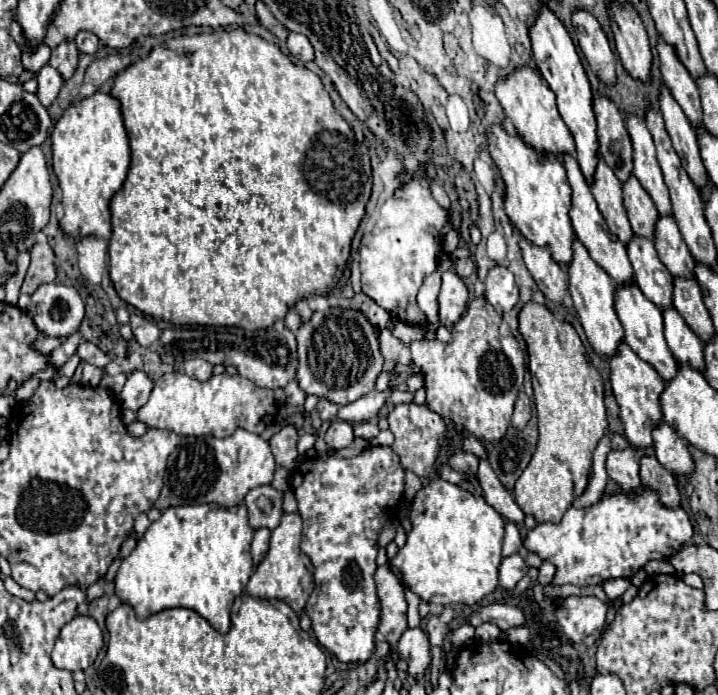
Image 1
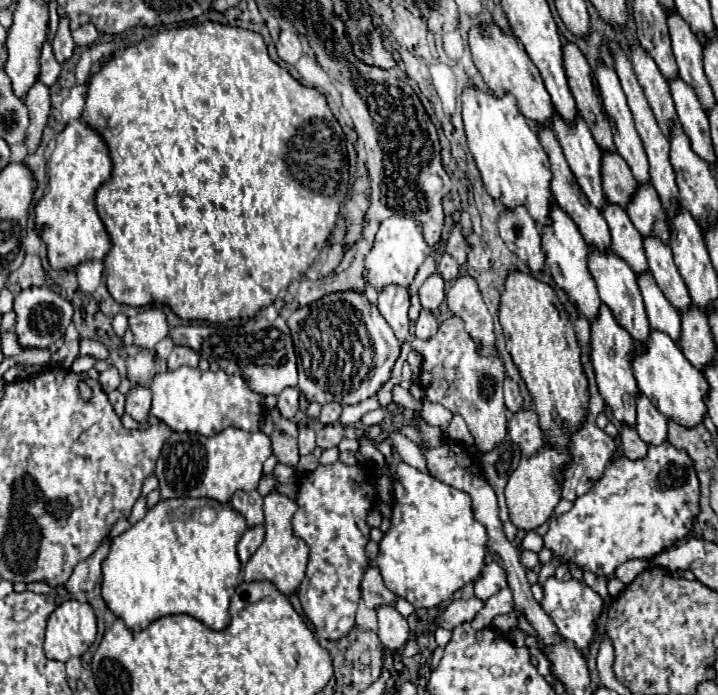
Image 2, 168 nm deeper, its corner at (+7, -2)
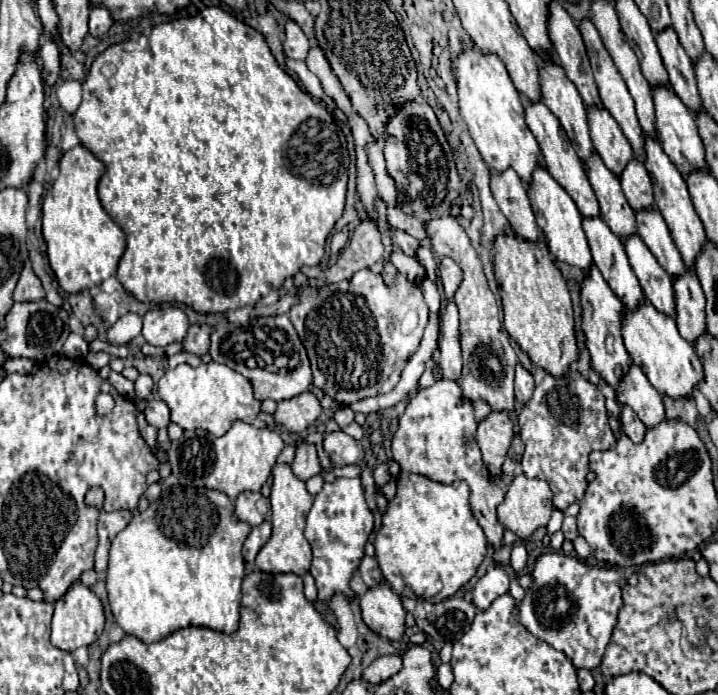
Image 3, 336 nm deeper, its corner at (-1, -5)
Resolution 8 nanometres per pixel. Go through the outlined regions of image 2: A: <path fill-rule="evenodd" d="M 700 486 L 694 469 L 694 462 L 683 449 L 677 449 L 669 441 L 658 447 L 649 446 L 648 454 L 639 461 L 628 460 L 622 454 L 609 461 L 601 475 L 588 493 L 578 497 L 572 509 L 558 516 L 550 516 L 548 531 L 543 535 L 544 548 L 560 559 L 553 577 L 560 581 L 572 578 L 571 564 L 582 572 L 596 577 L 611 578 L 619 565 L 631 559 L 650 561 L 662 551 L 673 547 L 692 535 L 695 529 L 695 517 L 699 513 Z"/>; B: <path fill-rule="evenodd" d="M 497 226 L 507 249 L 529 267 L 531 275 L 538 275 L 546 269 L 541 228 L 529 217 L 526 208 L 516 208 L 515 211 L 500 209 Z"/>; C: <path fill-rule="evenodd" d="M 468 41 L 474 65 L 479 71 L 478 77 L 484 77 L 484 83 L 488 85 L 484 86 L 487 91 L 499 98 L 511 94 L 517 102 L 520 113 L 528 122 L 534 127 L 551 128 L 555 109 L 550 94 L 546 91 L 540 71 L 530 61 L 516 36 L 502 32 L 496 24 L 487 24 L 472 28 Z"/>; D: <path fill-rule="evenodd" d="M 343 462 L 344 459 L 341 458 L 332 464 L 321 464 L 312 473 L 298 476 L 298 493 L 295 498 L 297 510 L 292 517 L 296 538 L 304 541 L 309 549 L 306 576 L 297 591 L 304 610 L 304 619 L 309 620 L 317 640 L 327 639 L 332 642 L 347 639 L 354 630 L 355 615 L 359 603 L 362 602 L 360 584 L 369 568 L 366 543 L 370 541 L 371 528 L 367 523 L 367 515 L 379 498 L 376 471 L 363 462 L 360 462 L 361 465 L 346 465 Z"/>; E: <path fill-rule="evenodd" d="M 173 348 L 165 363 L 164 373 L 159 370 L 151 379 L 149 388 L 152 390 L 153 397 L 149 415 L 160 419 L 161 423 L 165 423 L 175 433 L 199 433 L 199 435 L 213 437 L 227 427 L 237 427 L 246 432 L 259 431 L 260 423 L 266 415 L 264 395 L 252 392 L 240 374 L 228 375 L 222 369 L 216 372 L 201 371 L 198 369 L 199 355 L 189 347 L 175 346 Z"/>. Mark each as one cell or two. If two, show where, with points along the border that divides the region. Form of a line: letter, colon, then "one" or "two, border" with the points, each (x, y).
A: one
B: one
C: one
D: one
E: two, border (197, 368), (182, 365), (173, 370), (165, 369)

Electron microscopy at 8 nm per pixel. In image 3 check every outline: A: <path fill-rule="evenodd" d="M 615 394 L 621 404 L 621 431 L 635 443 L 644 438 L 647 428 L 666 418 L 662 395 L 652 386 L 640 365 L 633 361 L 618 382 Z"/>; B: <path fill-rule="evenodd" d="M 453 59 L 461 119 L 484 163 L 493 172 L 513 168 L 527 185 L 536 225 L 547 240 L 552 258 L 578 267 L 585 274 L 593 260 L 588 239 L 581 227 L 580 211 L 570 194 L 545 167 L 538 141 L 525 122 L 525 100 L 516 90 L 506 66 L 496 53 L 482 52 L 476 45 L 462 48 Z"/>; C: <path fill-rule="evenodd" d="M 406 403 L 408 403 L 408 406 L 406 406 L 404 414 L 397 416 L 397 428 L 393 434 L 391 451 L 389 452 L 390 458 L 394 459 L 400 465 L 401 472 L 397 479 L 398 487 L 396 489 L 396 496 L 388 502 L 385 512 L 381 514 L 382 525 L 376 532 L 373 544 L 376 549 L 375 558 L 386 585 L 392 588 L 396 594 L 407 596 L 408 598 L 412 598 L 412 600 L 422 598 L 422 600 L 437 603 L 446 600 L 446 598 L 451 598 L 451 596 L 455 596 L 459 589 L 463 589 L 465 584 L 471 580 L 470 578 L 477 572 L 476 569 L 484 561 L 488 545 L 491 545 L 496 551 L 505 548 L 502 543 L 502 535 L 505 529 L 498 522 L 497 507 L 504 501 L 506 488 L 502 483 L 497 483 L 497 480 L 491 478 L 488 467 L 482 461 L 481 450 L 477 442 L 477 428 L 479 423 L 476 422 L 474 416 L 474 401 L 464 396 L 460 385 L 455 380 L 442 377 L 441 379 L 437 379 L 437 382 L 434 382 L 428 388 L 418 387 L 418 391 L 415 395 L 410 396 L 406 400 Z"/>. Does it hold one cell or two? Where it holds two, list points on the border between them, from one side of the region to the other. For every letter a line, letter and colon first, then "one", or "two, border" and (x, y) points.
A: two, border (621, 405), (626, 404), (647, 427)
B: two, border (541, 159), (531, 172), (528, 184)
C: two, border (401, 471), (420, 473), (442, 483), (462, 480), (469, 490), (471, 513), (489, 544)

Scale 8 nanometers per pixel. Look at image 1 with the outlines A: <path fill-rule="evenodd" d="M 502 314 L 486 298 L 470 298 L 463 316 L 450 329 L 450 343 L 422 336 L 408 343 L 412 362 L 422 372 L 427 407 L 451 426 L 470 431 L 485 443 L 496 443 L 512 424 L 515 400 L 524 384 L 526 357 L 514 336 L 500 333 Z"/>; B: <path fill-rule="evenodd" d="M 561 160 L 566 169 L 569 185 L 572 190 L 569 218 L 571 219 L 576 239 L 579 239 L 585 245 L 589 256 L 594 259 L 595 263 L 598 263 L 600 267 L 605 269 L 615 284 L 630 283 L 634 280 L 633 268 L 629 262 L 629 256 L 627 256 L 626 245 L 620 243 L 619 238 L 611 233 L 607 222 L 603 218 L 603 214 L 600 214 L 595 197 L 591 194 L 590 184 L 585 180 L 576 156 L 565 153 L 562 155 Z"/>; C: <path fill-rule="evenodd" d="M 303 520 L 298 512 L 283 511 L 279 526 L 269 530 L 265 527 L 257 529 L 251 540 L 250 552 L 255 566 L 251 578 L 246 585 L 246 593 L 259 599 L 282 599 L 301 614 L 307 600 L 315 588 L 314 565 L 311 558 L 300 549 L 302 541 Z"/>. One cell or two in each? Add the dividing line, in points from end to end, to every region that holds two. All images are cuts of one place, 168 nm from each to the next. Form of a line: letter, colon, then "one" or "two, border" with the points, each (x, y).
A: one
B: one
C: two, border (271, 530), (268, 548), (255, 567)

